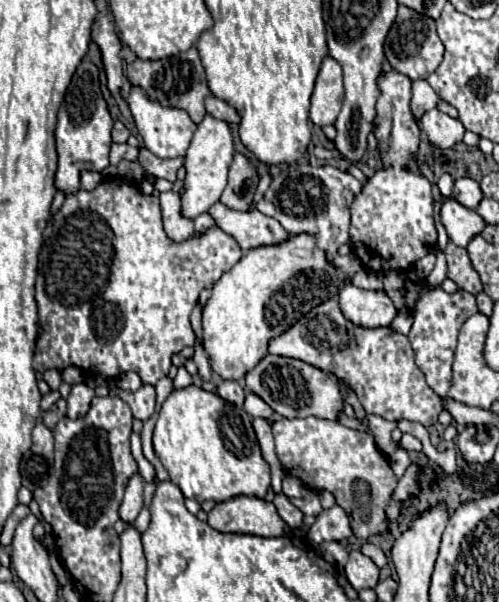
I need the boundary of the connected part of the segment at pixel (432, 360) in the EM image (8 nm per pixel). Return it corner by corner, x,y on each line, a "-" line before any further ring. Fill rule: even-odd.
434,288
430,292
422,292
414,306
414,312
412,312
414,324
408,336
416,354
416,362
428,380
428,386
440,398
448,398
448,390
452,386
452,360
454,360
458,330
464,324
464,320
476,312
478,312
476,296
466,290
448,294
442,288

